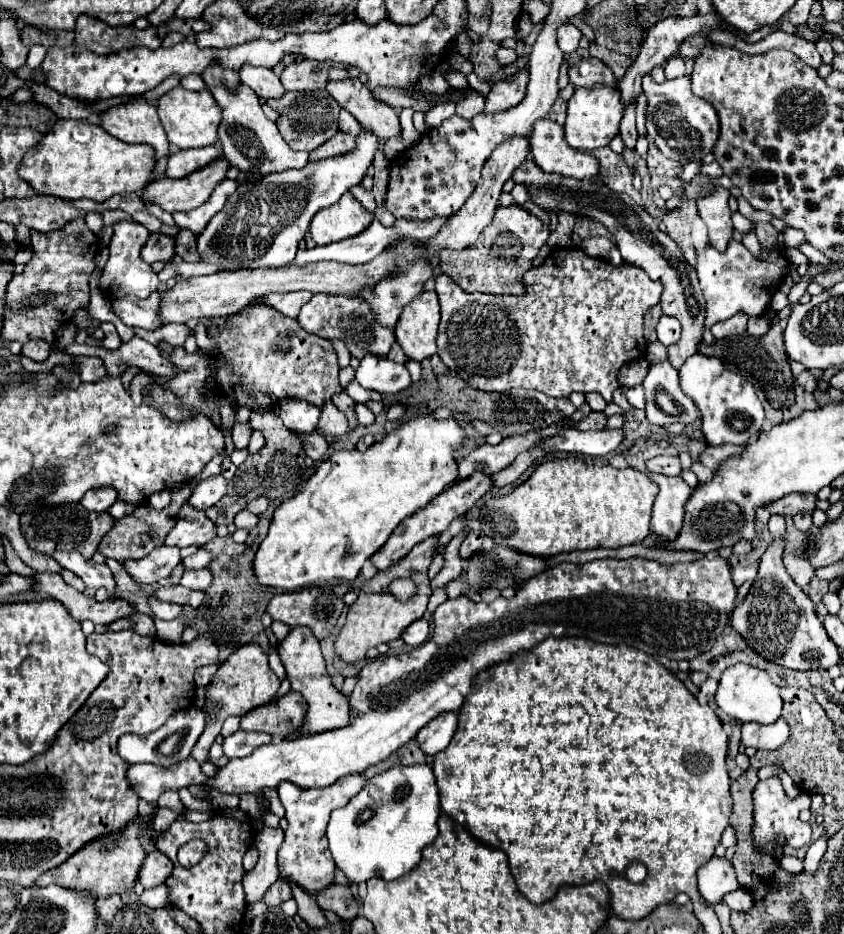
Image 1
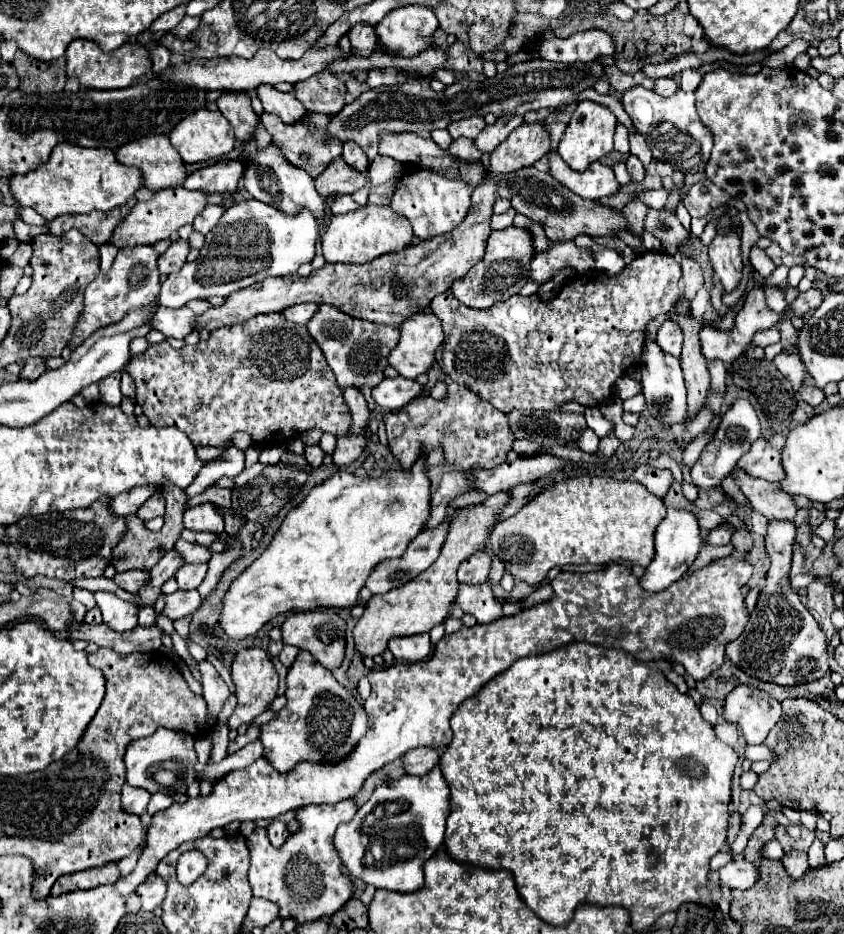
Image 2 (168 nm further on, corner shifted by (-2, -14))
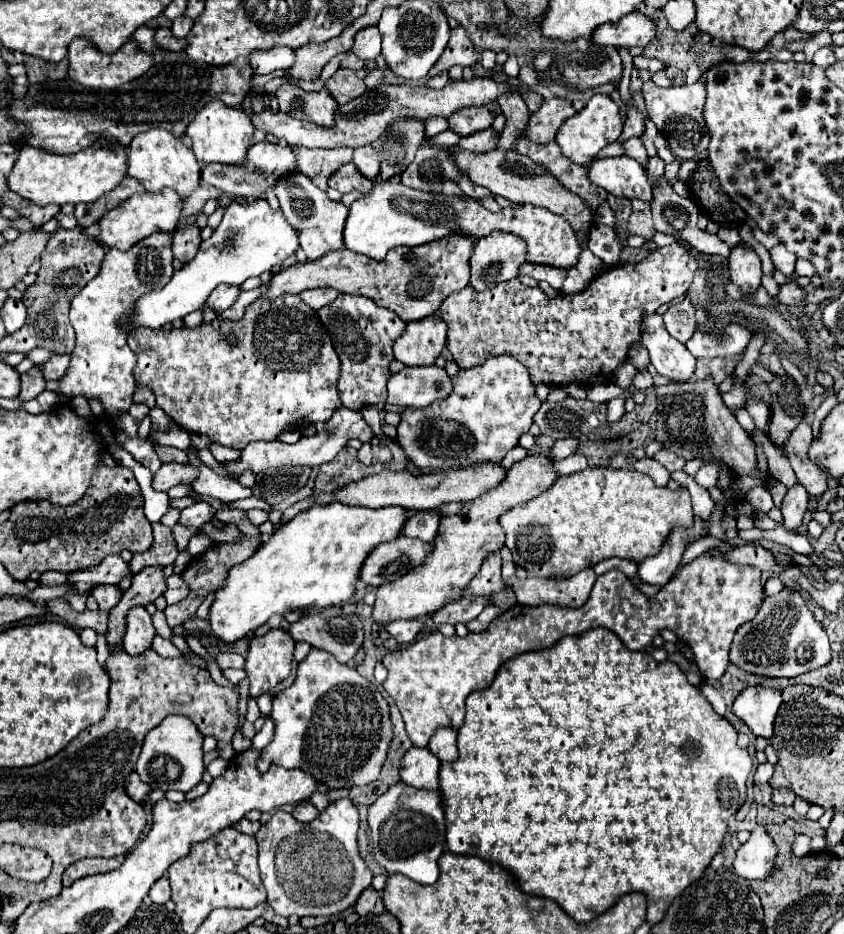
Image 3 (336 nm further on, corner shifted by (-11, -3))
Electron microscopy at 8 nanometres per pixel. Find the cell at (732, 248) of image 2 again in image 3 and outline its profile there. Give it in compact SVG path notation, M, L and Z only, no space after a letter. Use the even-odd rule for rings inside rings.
M733 247L729 255L729 275L741 287L743 297L749 297L761 285L761 259L751 247Z

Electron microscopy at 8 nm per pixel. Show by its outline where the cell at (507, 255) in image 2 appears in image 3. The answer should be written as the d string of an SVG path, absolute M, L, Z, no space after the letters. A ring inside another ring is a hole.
M493 231L481 237L471 255L471 287L487 291L503 281L517 279L525 255L525 239L519 235Z

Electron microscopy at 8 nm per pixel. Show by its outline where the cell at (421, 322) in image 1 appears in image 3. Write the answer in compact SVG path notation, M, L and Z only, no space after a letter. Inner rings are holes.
M429 315L407 325L405 333L395 341L393 353L403 365L433 365L445 347L445 339L447 323L439 315Z

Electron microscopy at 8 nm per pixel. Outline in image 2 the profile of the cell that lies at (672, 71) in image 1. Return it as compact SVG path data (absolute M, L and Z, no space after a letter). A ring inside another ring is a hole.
M658 78L654 80L654 92L660 96L672 96L678 90L676 82L672 78Z

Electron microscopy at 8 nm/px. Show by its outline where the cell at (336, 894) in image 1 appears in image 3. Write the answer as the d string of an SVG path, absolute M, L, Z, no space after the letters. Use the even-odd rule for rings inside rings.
M367 887L357 903L355 903L355 913L357 915L369 915L369 913L383 913L385 907L383 907L383 901L381 901L381 893L377 893L373 887Z

